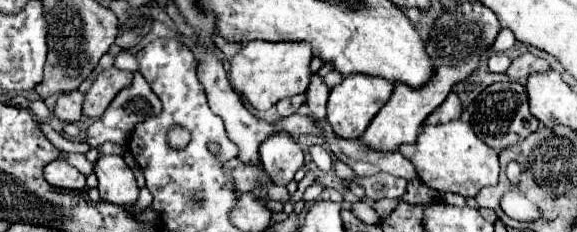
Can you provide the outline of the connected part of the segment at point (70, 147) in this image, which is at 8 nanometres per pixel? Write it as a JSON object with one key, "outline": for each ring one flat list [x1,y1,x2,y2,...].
{"outline":[[41,123,40,128,47,135,47,139,61,152,86,154,92,149,86,142,77,143,67,140,61,133,51,129,51,126,47,123]]}

